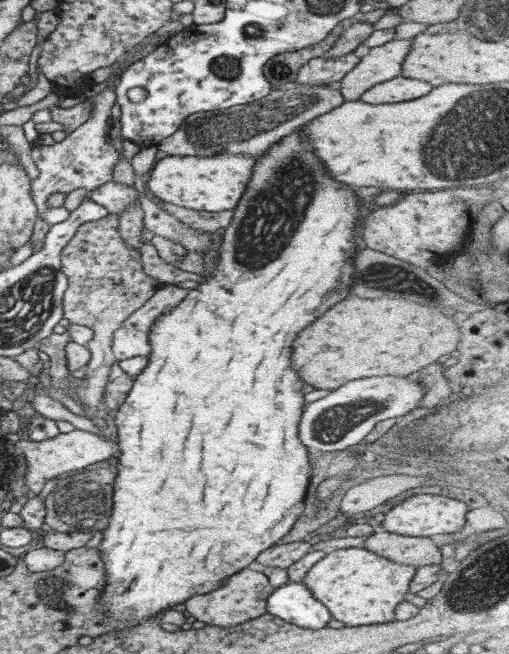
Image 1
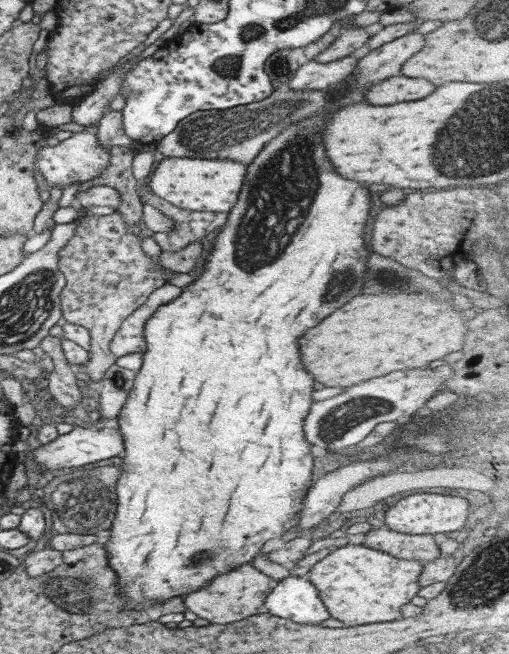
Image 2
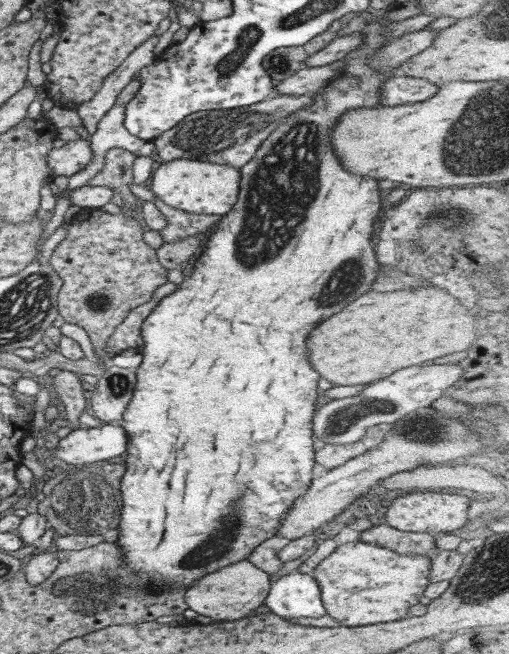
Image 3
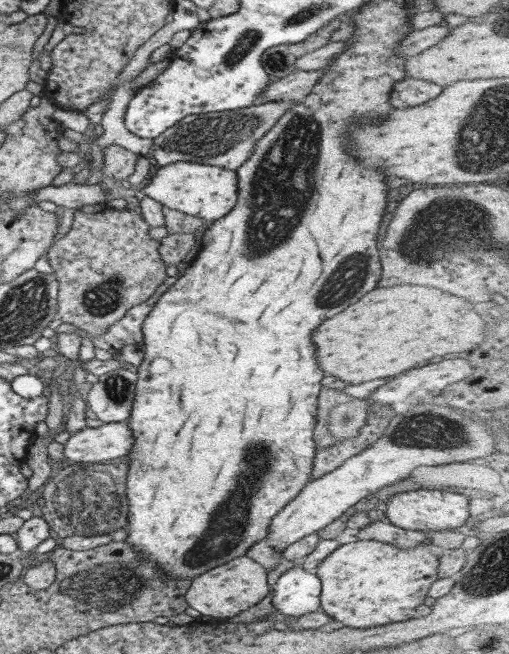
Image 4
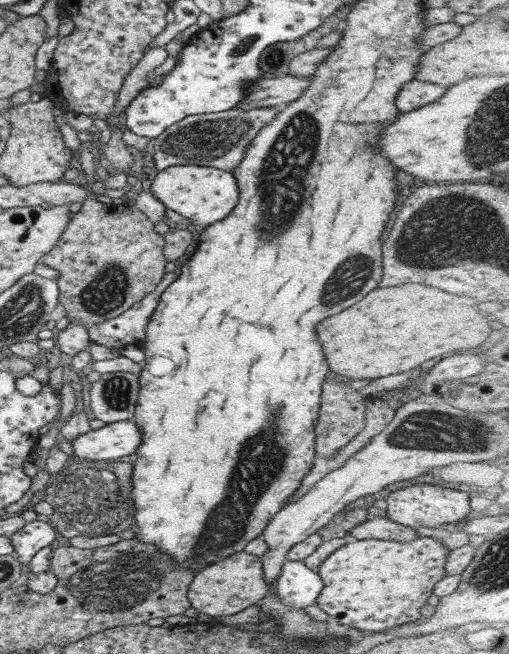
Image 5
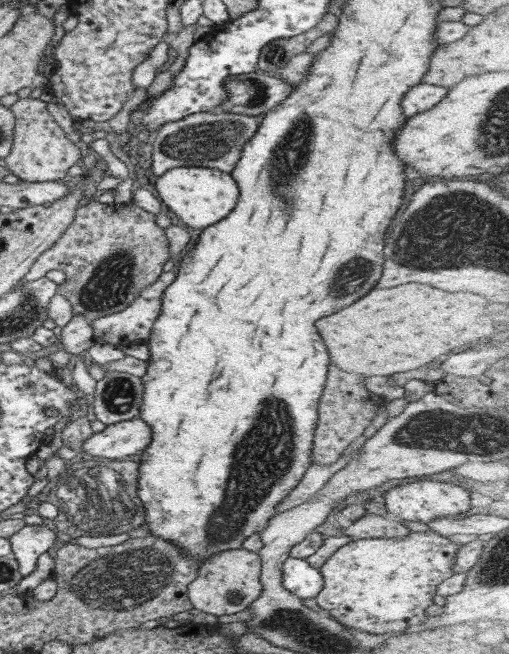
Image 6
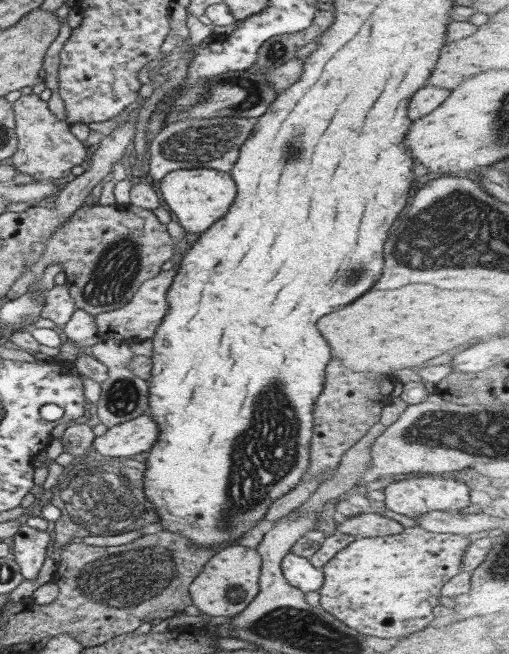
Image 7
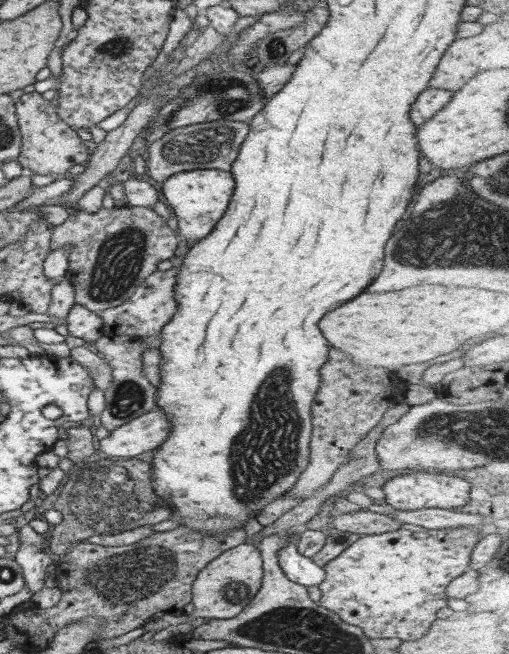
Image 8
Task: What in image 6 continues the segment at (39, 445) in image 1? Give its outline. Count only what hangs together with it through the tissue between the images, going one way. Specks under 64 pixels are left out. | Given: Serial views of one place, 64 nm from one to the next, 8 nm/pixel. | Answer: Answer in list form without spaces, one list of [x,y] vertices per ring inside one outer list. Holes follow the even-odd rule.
[[[140,417],[132,420],[125,420],[106,428],[99,433],[93,432],[90,438],[84,440],[81,452],[98,456],[100,459],[118,459],[123,456],[132,456],[137,452],[142,452],[150,444],[150,425],[142,421]]]

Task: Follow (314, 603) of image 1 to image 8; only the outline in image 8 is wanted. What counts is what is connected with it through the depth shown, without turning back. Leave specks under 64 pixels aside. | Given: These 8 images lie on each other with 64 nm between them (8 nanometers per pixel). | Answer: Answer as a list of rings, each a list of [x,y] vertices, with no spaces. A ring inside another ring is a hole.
[[[292,533],[290,541],[278,550],[279,564],[287,578],[302,587],[319,586],[326,577],[326,572],[312,559],[302,556],[298,551],[300,533]]]

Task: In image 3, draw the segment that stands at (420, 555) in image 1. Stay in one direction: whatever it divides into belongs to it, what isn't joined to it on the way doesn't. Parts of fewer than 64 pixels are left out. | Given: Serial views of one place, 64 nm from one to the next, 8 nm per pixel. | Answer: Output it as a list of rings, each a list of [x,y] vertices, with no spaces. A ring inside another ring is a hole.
[[[388,524],[372,525],[371,528],[360,533],[360,541],[388,547],[400,555],[428,555],[428,557],[430,557],[429,550],[436,546],[433,534],[430,532],[408,532],[392,528]]]

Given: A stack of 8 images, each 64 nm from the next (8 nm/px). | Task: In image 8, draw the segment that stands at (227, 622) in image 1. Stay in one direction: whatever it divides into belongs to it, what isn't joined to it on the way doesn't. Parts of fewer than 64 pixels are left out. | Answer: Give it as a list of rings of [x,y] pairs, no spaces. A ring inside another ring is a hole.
[[[246,542],[222,552],[198,573],[192,590],[195,608],[191,616],[219,620],[239,616],[259,592],[264,576],[263,560],[256,544]]]

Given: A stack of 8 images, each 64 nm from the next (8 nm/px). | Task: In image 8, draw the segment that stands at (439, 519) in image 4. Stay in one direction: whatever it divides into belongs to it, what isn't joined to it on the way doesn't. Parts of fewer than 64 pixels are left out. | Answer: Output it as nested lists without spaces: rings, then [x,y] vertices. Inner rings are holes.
[[[412,470],[402,476],[396,476],[386,481],[383,485],[385,501],[393,509],[400,511],[420,510],[427,508],[455,509],[456,507],[468,504],[470,492],[470,482],[455,473],[431,472],[424,470]]]

